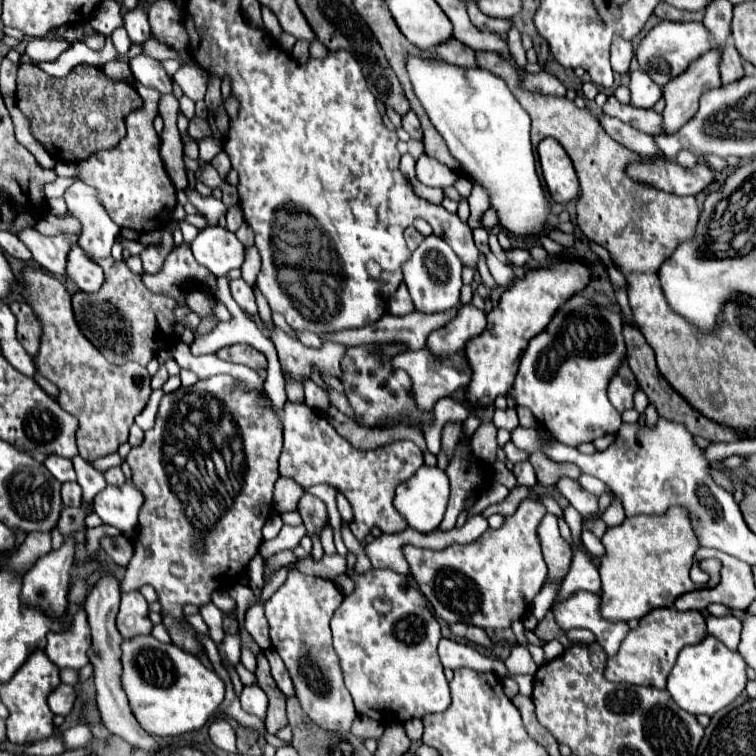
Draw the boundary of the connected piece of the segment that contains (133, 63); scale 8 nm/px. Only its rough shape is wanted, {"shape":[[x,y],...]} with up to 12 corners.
{"shape":[[148,56],[130,60],[140,84],[160,94],[172,94],[172,78],[158,60]]}

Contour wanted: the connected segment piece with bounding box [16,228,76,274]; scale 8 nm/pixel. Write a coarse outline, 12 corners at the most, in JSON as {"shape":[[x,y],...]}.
{"shape":[[36,228],[16,234],[34,262],[64,274],[76,236],[44,236]]}

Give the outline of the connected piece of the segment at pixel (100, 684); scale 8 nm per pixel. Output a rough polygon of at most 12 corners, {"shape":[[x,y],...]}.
{"shape":[[106,572],[84,600],[102,722],[136,748],[154,738],[122,688],[120,580]]}

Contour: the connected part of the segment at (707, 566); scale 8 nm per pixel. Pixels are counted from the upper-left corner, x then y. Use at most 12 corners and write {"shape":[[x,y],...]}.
{"shape":[[717,559],[699,561],[701,569],[709,574],[707,588],[720,581],[721,563]]}

